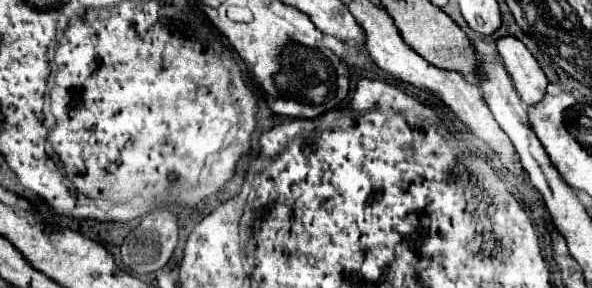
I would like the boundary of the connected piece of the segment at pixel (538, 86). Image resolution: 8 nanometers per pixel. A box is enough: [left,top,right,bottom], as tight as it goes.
[497,37,547,105]

